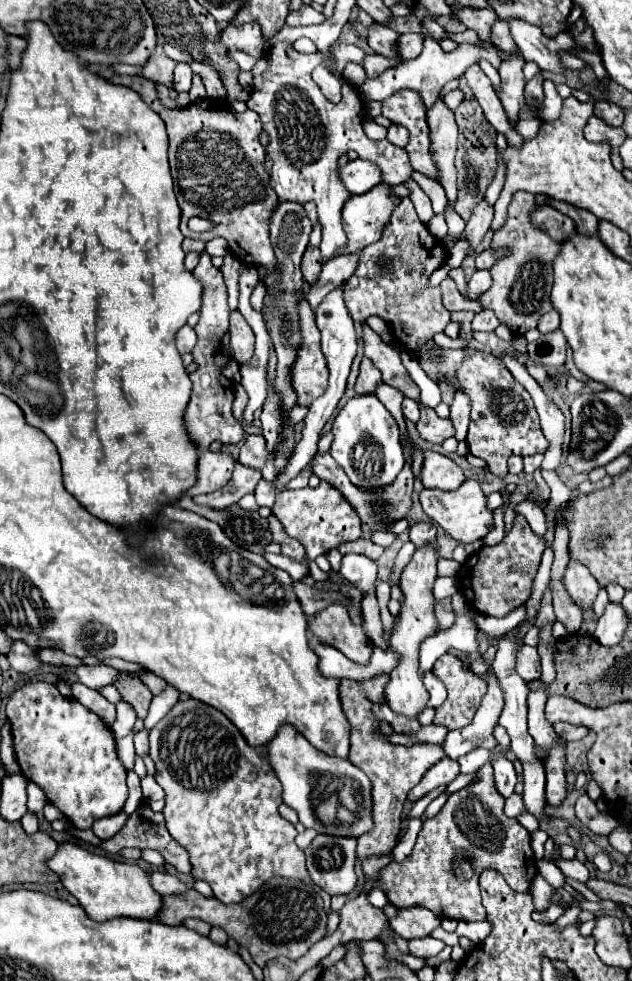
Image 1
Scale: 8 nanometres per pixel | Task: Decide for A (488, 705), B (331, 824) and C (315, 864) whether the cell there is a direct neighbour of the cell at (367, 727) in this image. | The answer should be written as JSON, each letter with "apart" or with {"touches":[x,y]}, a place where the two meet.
{"A":{"touches":[443,749]},"B":{"touches":[371,793]},"C":{"touches":[356,847]}}

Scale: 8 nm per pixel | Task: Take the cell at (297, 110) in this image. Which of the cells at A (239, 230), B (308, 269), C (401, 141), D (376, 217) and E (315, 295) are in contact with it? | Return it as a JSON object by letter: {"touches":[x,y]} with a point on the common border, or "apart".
{"A":{"touches":[258,116]},"B":{"touches":[320,253]},"C":{"touches":[394,144]},"D":{"touches":[341,221]},"E":{"touches":[333,258]}}

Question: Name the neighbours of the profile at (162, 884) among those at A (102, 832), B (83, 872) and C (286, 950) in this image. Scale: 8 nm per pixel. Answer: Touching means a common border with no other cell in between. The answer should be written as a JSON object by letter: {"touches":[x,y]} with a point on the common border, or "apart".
{"A":"apart","B":{"touches":[152,885]},"C":{"touches":[175,894]}}

